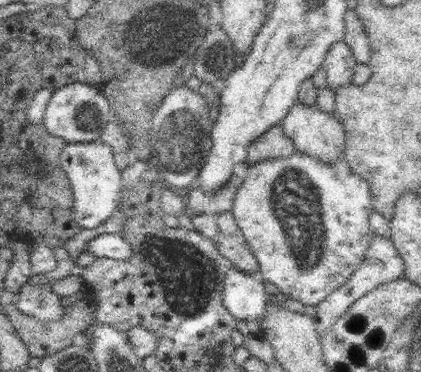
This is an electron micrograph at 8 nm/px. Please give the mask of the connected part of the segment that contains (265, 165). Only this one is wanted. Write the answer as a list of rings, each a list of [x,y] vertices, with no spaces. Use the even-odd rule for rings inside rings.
[[[295,151],[287,159],[267,159],[249,167],[247,179],[235,193],[231,215],[259,263],[259,277],[273,283],[279,293],[301,301],[305,307],[317,307],[329,293],[341,287],[367,257],[367,247],[375,237],[369,227],[369,213],[373,211],[369,185],[361,175],[349,169],[343,157],[335,163],[325,163]]]

